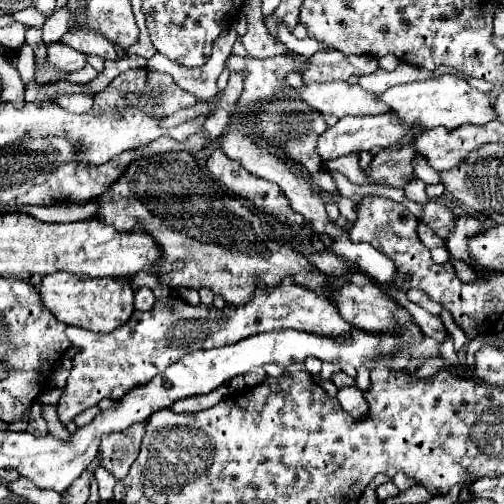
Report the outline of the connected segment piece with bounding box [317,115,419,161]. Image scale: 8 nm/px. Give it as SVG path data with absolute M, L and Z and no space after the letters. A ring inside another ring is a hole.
M369 115L369 117L343 117L337 121L337 125L329 127L323 135L319 135L317 141L317 153L323 161L331 161L355 151L371 151L375 147L389 147L393 143L399 143L407 135L419 135L419 131L403 131L391 115Z

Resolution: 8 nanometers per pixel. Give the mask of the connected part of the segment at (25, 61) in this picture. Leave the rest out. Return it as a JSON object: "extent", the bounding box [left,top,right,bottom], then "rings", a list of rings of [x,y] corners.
{"extent":[17,43,35,83],"rings":[[[23,43],[21,49],[19,49],[19,65],[17,65],[17,71],[19,71],[21,79],[23,79],[23,83],[33,81],[33,75],[35,75],[33,73],[33,49],[27,43]]]}

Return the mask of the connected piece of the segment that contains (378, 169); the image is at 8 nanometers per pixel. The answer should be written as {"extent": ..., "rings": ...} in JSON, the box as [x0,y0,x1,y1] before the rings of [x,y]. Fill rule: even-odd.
{"extent":[365,145,417,187],"rings":[[[413,145],[381,149],[373,157],[371,169],[365,173],[375,183],[383,183],[389,187],[405,187],[411,179],[415,179],[415,169],[413,169],[415,155],[417,151]]]}

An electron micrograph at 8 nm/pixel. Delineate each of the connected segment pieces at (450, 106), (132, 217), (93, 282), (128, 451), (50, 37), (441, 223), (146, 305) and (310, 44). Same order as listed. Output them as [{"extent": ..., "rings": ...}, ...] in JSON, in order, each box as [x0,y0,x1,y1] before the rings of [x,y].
[{"extent":[375,75,495,131],"rings":[[[441,75],[427,81],[413,81],[413,83],[397,85],[397,87],[387,89],[385,93],[375,95],[375,99],[383,101],[389,107],[389,113],[393,113],[401,123],[419,125],[423,129],[445,127],[447,131],[453,131],[465,123],[483,125],[495,119],[491,99],[455,75]]]},{"extent":[91,151,333,307],"rings":[[[187,151],[159,153],[133,161],[121,177],[91,203],[97,205],[93,219],[113,225],[121,233],[143,227],[161,251],[155,267],[183,263],[181,269],[159,277],[159,283],[169,289],[189,287],[199,291],[207,287],[213,295],[223,297],[227,305],[237,307],[251,301],[259,289],[259,279],[265,281],[265,291],[271,293],[285,277],[293,277],[299,287],[327,299],[333,297],[327,275],[317,267],[313,271],[313,265],[301,253],[265,233],[261,215],[243,205],[237,195],[231,195],[227,187],[203,171]]]},{"extent":[39,271,133,333],"rings":[[[57,271],[43,277],[39,287],[45,307],[65,325],[81,327],[95,333],[111,333],[133,315],[133,289],[119,279],[79,279],[67,271]]]},{"extent":[101,423,147,479],"rings":[[[133,423],[125,431],[107,433],[101,439],[101,465],[109,469],[117,479],[123,479],[131,463],[139,455],[141,439],[147,423]]]},{"extent":[43,5,71,43],"rings":[[[63,5],[61,9],[57,9],[43,25],[43,41],[45,43],[53,43],[59,41],[59,37],[63,33],[69,31],[69,19],[71,19],[71,9],[67,5]]]},{"extent":[421,199,457,241],"rings":[[[431,199],[425,205],[425,211],[423,211],[421,219],[445,241],[451,235],[457,218],[449,207],[445,207],[445,203],[441,203],[437,199]]]},{"extent":[135,287,155,311],"rings":[[[141,287],[139,291],[135,291],[135,309],[151,311],[153,305],[155,305],[155,295],[149,287]]]},{"extent":[279,27,329,55],"rings":[[[279,27],[279,41],[289,49],[289,51],[295,51],[299,55],[315,55],[317,51],[329,51],[329,47],[325,47],[323,43],[319,43],[317,39],[297,39],[291,35],[291,31],[287,31],[287,27]]]}]

